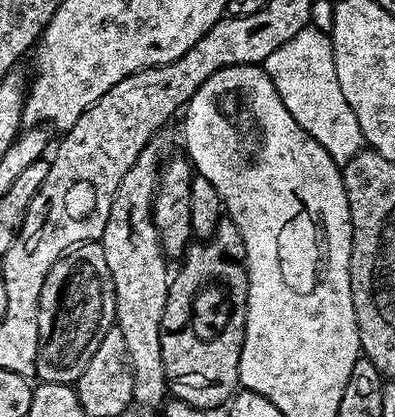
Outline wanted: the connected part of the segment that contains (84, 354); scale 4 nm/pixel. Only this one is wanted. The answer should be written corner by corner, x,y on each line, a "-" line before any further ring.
103,243
77,244
50,266
42,286
35,379
46,384
75,385
115,322
116,295

